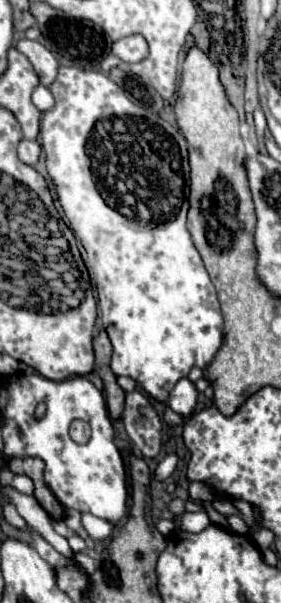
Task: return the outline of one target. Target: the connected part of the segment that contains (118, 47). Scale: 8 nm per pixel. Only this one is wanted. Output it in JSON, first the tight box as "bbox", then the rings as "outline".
{"bbox":[112,35,148,61],"outline":[[[128,35],[114,41],[112,53],[122,61],[144,61],[148,55],[148,43],[142,35]]]}

